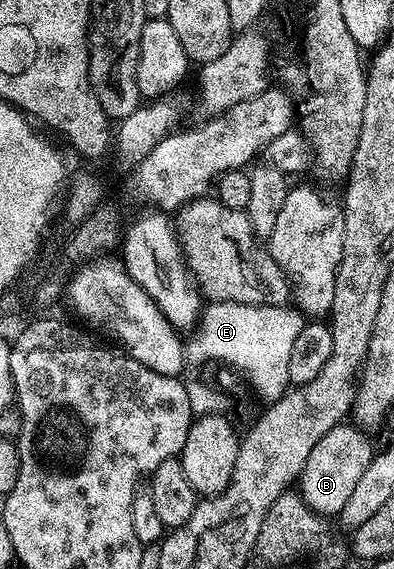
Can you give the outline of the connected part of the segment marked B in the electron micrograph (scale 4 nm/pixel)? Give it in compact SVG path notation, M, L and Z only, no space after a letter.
M343 422L332 426L332 430L328 430L320 442L316 442L312 454L308 454L308 462L304 462L300 477L300 495L303 503L315 514L323 518L334 518L340 510L344 510L344 502L348 502L352 490L356 490L360 474L364 474L376 455L376 449L365 436L353 423Z

